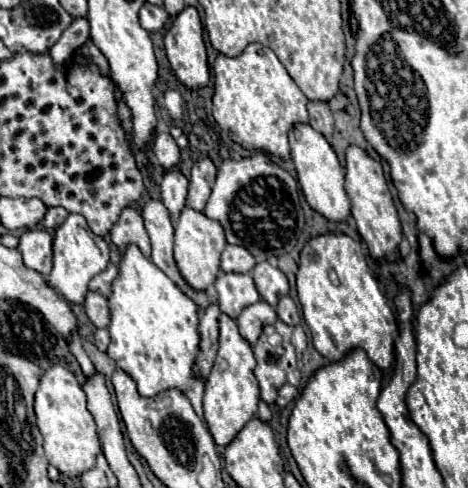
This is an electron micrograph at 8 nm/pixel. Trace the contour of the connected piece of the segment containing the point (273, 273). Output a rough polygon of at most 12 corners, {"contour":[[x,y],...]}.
{"contour":[[268,261],[252,269],[260,297],[276,307],[290,291],[286,275]]}

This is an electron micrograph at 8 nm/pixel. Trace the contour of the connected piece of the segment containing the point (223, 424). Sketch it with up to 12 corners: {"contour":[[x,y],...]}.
{"contour":[[222,313],[204,417],[226,447],[256,415],[256,359]]}

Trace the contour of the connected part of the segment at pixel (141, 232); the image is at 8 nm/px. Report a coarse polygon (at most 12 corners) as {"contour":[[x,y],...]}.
{"contour":[[124,207],[110,231],[114,245],[128,243],[150,255],[150,239],[142,213]]}

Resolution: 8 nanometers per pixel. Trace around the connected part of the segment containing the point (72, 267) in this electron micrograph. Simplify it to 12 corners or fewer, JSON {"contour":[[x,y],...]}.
{"contour":[[70,217],[56,229],[48,285],[80,305],[106,269],[92,235]]}

